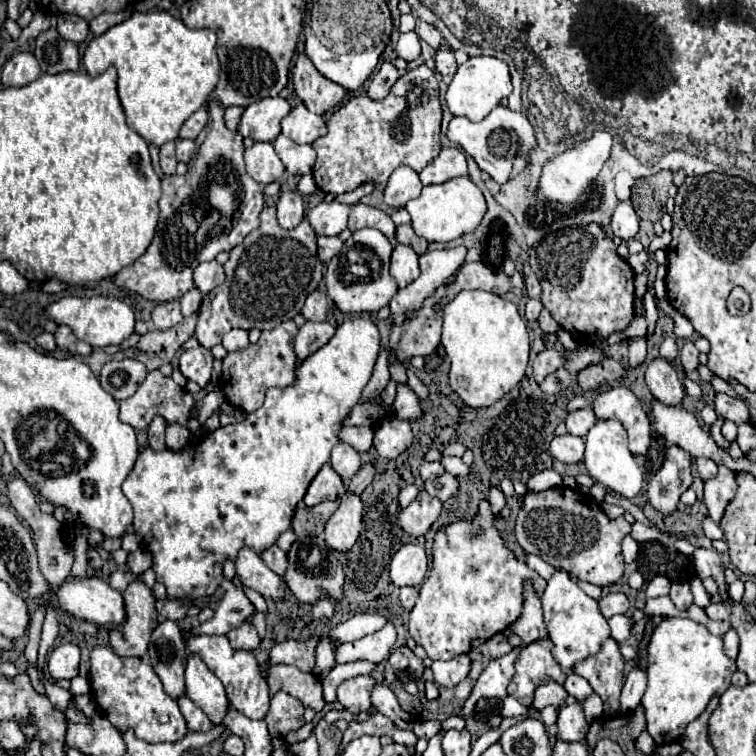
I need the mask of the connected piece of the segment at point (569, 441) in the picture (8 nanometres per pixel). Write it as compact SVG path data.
M564 434L564 436L556 436L550 442L550 452L554 458L558 458L564 464L576 464L584 458L584 438L572 436L572 434Z

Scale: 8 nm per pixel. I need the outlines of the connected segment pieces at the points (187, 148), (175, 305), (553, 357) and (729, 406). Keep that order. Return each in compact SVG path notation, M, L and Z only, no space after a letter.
M178 140L176 142L176 158L178 158L178 162L188 164L192 160L192 154L196 154L194 140Z
M164 302L164 304L158 304L152 312L152 324L154 328L158 330L170 330L172 326L176 326L178 322L182 320L182 314L180 314L180 302Z
M546 348L546 350L542 350L542 352L536 356L534 364L532 364L532 368L534 368L534 380L540 384L548 374L556 372L556 370L562 368L564 364L566 364L566 356L564 356L562 352L558 352L556 348Z
M716 394L716 412L724 418L724 420L730 420L734 424L746 424L750 422L750 412L748 412L748 406L738 400L738 398L730 398L726 394Z

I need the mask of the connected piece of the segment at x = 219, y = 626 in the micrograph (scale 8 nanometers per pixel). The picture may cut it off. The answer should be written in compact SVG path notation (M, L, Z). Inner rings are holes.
M226 578L222 580L220 586L226 588L224 598L220 600L214 616L208 622L190 630L194 636L200 636L200 634L210 634L210 636L212 634L228 634L228 630L240 626L240 622L248 620L254 614L254 606L250 604L250 600L244 596L244 592L240 588L236 588Z

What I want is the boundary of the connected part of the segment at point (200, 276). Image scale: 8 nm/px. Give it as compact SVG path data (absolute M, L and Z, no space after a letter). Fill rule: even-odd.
M216 260L196 266L196 270L194 270L194 286L202 294L208 294L210 290L220 286L222 282L224 282L224 270Z

